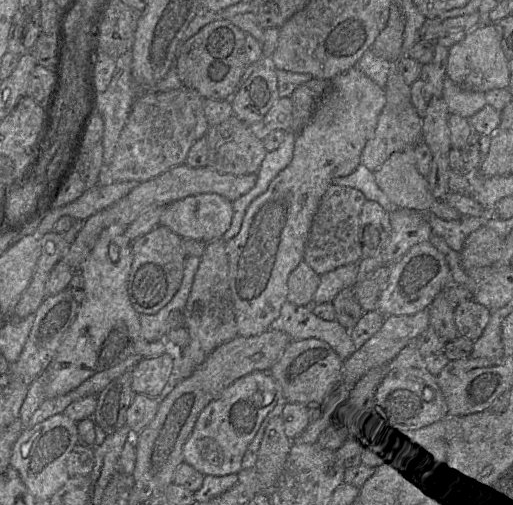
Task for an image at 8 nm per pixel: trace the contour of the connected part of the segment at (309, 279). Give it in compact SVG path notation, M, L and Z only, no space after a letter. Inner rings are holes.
M302 261L288 277L287 302L299 307L308 307L312 304L320 283L320 277Z

